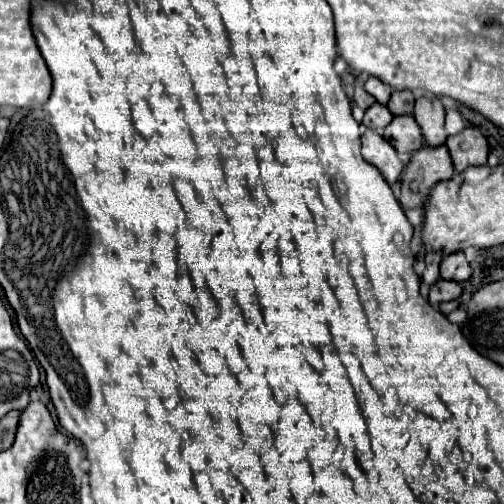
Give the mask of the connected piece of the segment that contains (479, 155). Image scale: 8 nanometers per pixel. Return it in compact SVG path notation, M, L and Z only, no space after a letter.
M466 128L446 140L452 164L458 172L468 166L484 166L488 160L488 142L476 128Z

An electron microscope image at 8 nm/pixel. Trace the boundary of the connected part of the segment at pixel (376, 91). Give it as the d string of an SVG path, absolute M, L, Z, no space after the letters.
M374 76L368 78L368 82L364 84L364 90L370 92L370 96L374 96L376 102L380 102L380 104L388 104L390 94L392 94L392 88L386 86L384 82L380 82L380 80L374 78Z

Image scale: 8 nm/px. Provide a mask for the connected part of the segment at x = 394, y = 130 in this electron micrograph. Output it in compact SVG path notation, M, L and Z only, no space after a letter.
M396 116L384 128L384 138L396 148L398 154L416 152L422 146L422 132L412 116Z

